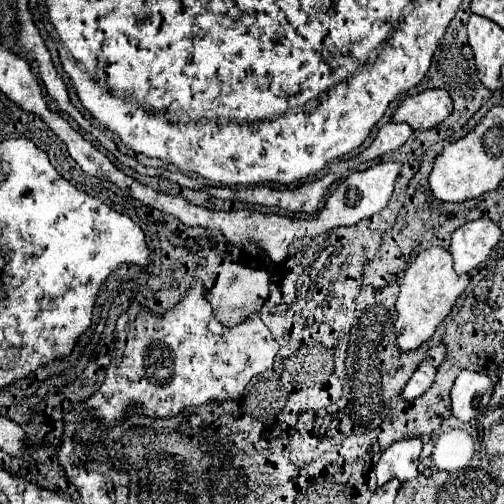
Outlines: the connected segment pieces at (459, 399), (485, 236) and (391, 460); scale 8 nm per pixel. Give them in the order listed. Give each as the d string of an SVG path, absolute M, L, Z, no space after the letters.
M461 370L451 388L453 416L461 422L469 422L489 404L491 394L493 394L493 382L487 374Z
M485 216L457 228L447 248L455 260L455 272L467 274L475 266L479 266L491 254L499 238L501 228Z
M403 438L393 442L379 458L375 466L377 486L387 484L391 478L407 482L417 476L417 460L421 452L421 438Z

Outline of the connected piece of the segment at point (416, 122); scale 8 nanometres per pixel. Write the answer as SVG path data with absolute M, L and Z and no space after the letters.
M425 90L407 96L393 112L393 122L405 122L413 130L429 130L435 124L443 122L451 114L451 110L453 100L445 90Z

